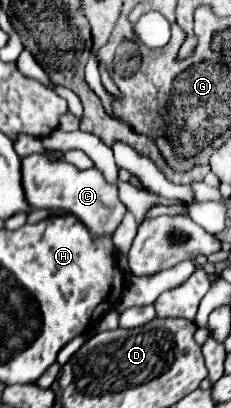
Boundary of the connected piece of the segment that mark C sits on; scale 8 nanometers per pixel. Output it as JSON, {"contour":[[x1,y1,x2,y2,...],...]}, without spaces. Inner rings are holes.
{"contour":[[30,154,22,158,22,184,32,208,64,208,96,234,114,232,128,212,118,198,118,186,108,182,98,168,78,170,64,160,52,162,46,154]]}

